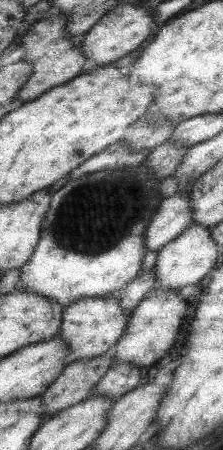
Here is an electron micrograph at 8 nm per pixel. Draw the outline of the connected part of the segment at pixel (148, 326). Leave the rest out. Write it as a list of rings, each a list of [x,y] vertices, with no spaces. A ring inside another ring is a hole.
[[[155,288],[132,310],[126,333],[111,352],[117,363],[132,363],[140,368],[147,368],[168,353],[168,349],[174,345],[174,339],[178,339],[184,313],[188,309],[188,303],[182,301],[180,292],[180,289],[172,291]]]

